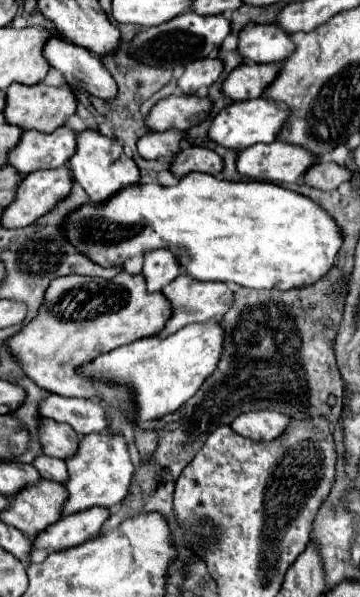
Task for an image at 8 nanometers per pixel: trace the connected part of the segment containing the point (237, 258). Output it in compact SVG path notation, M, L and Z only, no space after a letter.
M191 172L189 176L181 178L181 182L177 186L157 186L157 184L137 184L137 186L129 186L125 190L121 190L117 196L109 198L109 204L87 204L81 206L79 210L75 210L73 214L69 214L67 224L65 224L65 234L69 236L69 242L81 250L85 256L89 256L93 262L101 264L101 266L123 266L123 262L139 252L149 252L149 250L157 250L157 248L167 248L175 254L177 262L187 270L187 274L191 274L195 280L219 280L219 282L235 282L239 286L245 288L267 288L267 290L291 290L291 288L303 288L303 286L311 286L315 282L319 282L331 268L333 268L333 260L341 248L343 242L343 234L341 228L337 226L335 218L321 208L319 204L313 204L311 198L287 190L283 186L271 184L271 182L229 182L229 180L219 180L211 174L201 174L201 172Z

